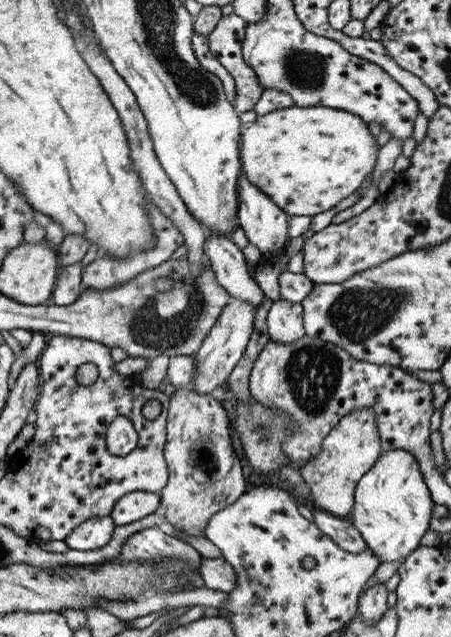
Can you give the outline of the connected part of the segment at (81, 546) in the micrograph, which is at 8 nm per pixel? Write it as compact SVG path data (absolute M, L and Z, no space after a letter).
M93 517L87 521L77 525L71 533L64 539L64 543L69 550L90 551L103 547L111 537L114 529L114 524L111 521L111 517Z

